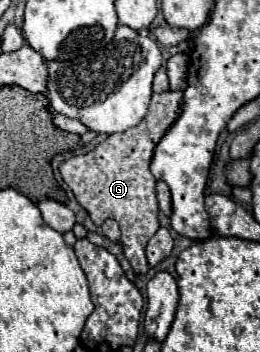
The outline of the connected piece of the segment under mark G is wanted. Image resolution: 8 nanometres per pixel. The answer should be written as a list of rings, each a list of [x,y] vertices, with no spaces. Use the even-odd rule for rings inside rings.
[[[163,91],[151,95],[151,105],[145,119],[123,133],[115,133],[105,137],[93,151],[85,155],[75,155],[61,161],[59,171],[63,181],[73,191],[77,203],[89,213],[91,221],[115,219],[121,227],[121,247],[125,257],[129,259],[135,273],[145,275],[149,271],[145,259],[145,245],[159,229],[159,209],[155,197],[155,177],[149,171],[149,161],[153,155],[153,147],[163,137],[163,133],[173,125],[179,115],[179,105],[183,99],[183,91]]]

